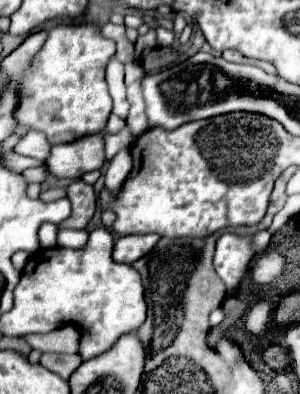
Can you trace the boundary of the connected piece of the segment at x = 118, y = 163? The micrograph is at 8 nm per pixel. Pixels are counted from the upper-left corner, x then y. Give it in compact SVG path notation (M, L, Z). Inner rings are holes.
M127 149L119 151L111 163L109 163L109 169L107 169L107 175L105 175L105 185L111 187L111 191L115 191L115 187L119 187L119 183L129 175L129 171L132 169L132 157L129 155Z

